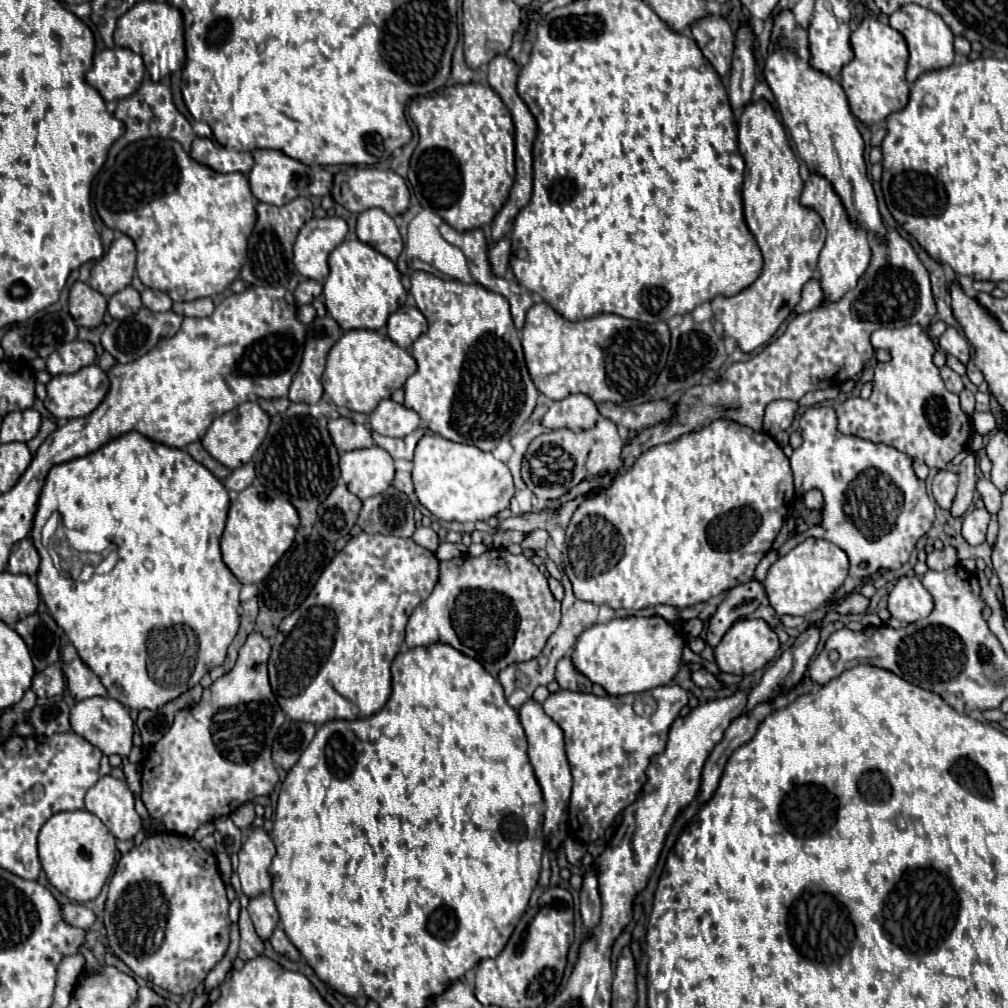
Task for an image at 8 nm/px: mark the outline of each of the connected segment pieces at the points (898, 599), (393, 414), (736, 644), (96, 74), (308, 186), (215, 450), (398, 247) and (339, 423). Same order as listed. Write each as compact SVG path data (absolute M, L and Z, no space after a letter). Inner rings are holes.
M902 576L888 596L890 614L902 622L922 620L932 612L932 608L932 596L916 576Z
M390 398L382 400L378 408L370 414L372 430L380 432L382 436L398 436L398 438L406 436L414 432L418 424L420 424L420 416L416 416L416 412Z
M744 618L744 620L738 620L736 624L732 624L732 628L724 634L722 642L714 650L714 656L716 656L716 662L722 672L752 674L752 672L764 668L776 656L778 648L780 648L780 640L778 640L776 632L768 626L768 622L764 622L760 618L756 618L756 620Z
M106 48L96 54L94 66L86 74L88 84L94 86L106 102L128 98L138 90L142 78L142 58L128 48Z
M254 150L254 168L250 172L250 188L258 201L284 206L298 196L326 196L332 188L332 174L320 166L306 166L280 150Z
M244 402L238 408L222 414L220 418L216 418L212 422L212 426L208 428L206 436L202 438L202 446L224 466L228 466L230 470L240 468L244 464L248 464L254 456L254 452L260 448L260 444L266 438L270 426L270 416L256 404L256 402Z
M380 208L364 210L358 216L356 234L358 234L360 242L370 244L374 250L378 250L380 254L388 256L390 260L398 260L398 256L400 256L400 252L404 248L402 236L398 232L398 226Z
M336 418L328 422L328 432L340 454L360 448L372 448L374 440L366 426L354 422L352 418Z

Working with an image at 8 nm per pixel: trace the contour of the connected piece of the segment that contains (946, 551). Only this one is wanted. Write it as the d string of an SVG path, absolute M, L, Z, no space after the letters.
M944 546L942 550L932 550L926 558L926 564L930 570L946 570L950 566L958 564L956 550L952 546Z

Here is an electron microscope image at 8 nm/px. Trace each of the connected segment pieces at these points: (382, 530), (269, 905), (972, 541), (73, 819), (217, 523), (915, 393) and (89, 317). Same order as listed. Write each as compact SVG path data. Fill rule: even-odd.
M390 486L386 492L364 500L358 526L368 534L410 538L414 532L412 512L408 496Z
M266 892L258 898L252 898L250 904L248 904L248 912L250 912L250 918L254 922L254 928L256 928L256 934L262 938L262 940L268 940L274 932L274 928L278 926L278 908L272 900L272 894Z
M976 508L974 512L964 516L962 522L962 538L970 544L970 546L978 546L986 542L986 528L990 522L990 514L986 508Z
M88 810L58 812L40 830L38 854L48 882L66 898L82 904L94 900L110 876L116 856L116 838L108 832L104 822Z
M126 432L126 434L110 440L108 444L98 448L96 452L90 452L82 458L74 458L70 462L54 466L46 476L46 482L42 486L42 494L40 494L40 500L38 500L38 510L36 510L36 516L34 516L34 528L32 528L32 540L34 540L34 546L40 554L40 568L38 568L36 580L40 599L47 606L51 616L54 616L56 624L66 632L66 636L70 638L70 642L78 650L82 662L88 664L90 670L100 678L100 682L108 690L108 696L118 700L120 704L132 708L132 710L144 710L144 708L158 710L160 706L168 704L170 700L178 698L180 694L184 694L186 690L196 686L206 672L220 666L226 658L226 650L228 650L230 642L234 640L234 636L238 632L238 626L240 626L238 624L238 606L240 606L238 594L240 594L240 588L242 588L238 578L228 570L228 566L222 562L222 556L220 556L220 536L222 536L222 530L224 530L224 524L226 524L228 502L230 500L228 500L228 492L226 492L224 484L206 466L196 462L186 450L170 448L166 444L154 442L146 436L142 436L140 432ZM54 510L60 512L65 528L70 528L70 530L90 528L90 530L108 532L110 544L114 543L118 546L118 556L120 556L120 560L116 562L116 566L108 574L94 574L90 582L80 582L80 580L72 580L68 576L62 576L54 568L48 550L40 544L40 530L42 530L42 526L46 524L46 520L50 518L50 514Z
M918 324L904 326L904 328L880 328L872 332L870 342L874 350L888 350L890 360L878 362L874 372L874 388L872 396L868 400L862 398L848 398L842 404L838 404L838 428L844 434L854 434L870 442L884 442L904 454L908 454L914 460L926 462L930 468L944 470L948 462L966 448L970 436L972 436L972 422L962 412L958 396L954 392L948 392L944 388L944 382L940 378L938 368L932 362L932 356L936 352L932 338L928 336L926 328L920 328Z
M74 282L70 288L68 304L70 314L78 326L96 328L106 314L108 300L100 292L92 290L86 282Z

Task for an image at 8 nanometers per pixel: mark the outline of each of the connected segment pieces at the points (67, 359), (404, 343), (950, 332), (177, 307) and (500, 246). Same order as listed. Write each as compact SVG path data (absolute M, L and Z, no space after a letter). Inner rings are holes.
M74 340L74 342L64 344L52 356L48 356L46 368L48 368L48 372L52 376L56 376L56 374L72 374L72 372L78 372L84 366L94 364L94 360L96 360L94 346L90 342Z
M402 306L394 314L390 314L386 330L398 346L408 350L412 342L428 330L428 322L416 306Z
M948 326L948 330L940 336L940 348L946 352L946 354L952 354L956 356L960 362L968 362L970 358L970 346L966 342L966 338L954 328L954 326Z
M200 298L194 302L174 302L172 310L180 316L210 316L214 302L210 298Z
M502 238L490 246L490 264L496 276L504 276L510 264L510 238Z

